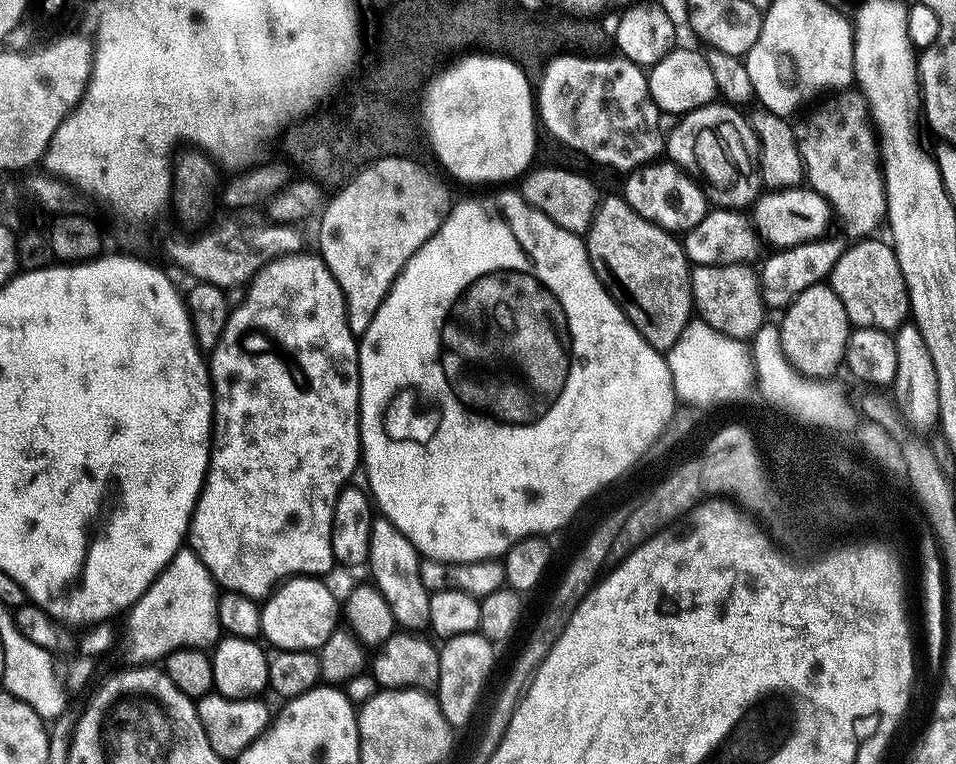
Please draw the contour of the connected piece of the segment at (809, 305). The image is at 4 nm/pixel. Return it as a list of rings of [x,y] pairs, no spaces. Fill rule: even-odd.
[[[821,282],[802,290],[802,294],[798,294],[798,298],[794,298],[791,304],[783,309],[782,316],[784,316],[784,321],[780,320],[778,324],[782,350],[801,376],[805,378],[828,378],[832,376],[830,374],[836,367],[841,367],[844,364],[844,351],[850,331],[848,315],[846,314],[846,306],[842,306],[838,294],[834,294],[834,290],[827,283]]]

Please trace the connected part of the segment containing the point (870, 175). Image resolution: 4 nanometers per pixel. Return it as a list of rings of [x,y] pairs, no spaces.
[[[856,90],[837,91],[835,95],[821,106],[817,112],[812,112],[805,118],[801,124],[795,125],[796,129],[796,146],[800,151],[800,158],[804,163],[804,175],[806,177],[806,184],[809,189],[812,189],[823,198],[831,208],[831,215],[837,220],[840,219],[840,224],[844,227],[844,232],[848,236],[853,236],[853,241],[859,242],[865,238],[871,237],[872,232],[879,224],[883,225],[886,220],[886,213],[888,210],[888,193],[885,191],[885,169],[882,167],[882,148],[876,145],[876,136],[878,140],[878,132],[874,127],[873,112],[868,108],[868,99],[863,94]]]

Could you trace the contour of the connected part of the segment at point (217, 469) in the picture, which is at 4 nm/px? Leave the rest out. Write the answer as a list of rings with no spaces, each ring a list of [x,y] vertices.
[[[319,255],[281,257],[265,265],[247,285],[248,293],[240,305],[228,313],[226,330],[210,352],[212,378],[212,453],[208,459],[208,473],[204,488],[196,500],[192,521],[188,523],[187,543],[194,554],[210,570],[217,585],[229,592],[237,592],[257,602],[263,601],[281,582],[294,576],[323,577],[334,568],[332,559],[332,515],[340,492],[362,464],[360,451],[360,349],[358,338],[350,330],[346,318],[344,295],[334,282],[334,274]]]

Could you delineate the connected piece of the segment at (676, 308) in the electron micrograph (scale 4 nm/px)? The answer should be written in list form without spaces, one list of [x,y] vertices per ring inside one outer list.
[[[620,194],[605,200],[603,197],[597,203],[586,243],[594,274],[616,300],[616,305],[650,346],[667,353],[694,316],[692,268],[683,243],[665,228],[642,218]]]

